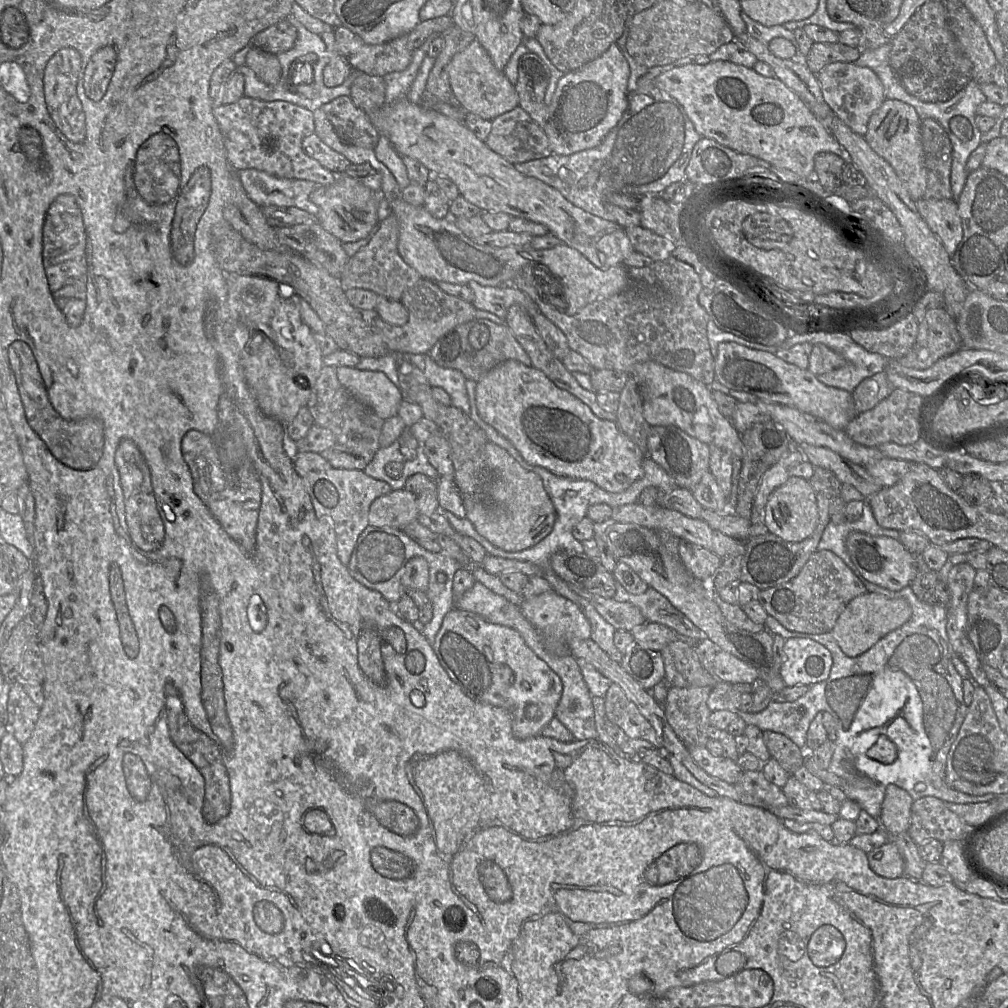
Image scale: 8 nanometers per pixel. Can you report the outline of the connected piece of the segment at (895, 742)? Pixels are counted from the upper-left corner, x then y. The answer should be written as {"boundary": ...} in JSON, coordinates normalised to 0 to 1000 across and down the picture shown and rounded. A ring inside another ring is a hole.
{"boundary":[[[909,592],[903,600],[905,610],[892,623],[884,626],[863,644],[850,652],[840,651],[832,642],[825,627],[803,629],[784,626],[768,612],[760,614],[759,622],[766,630],[782,633],[804,633],[817,640],[826,653],[822,672],[808,680],[787,696],[765,695],[755,706],[732,706],[732,711],[755,725],[775,727],[784,732],[793,742],[800,742],[800,730],[808,711],[815,705],[822,706],[828,717],[827,746],[822,764],[837,774],[836,785],[841,794],[848,795],[867,812],[872,812],[879,781],[887,778],[899,784],[906,795],[926,790],[938,796],[962,798],[978,796],[988,788],[965,790],[942,782],[938,776],[940,747],[957,713],[960,701],[955,691],[955,673],[944,658],[946,645],[938,627],[939,602],[923,600]]]}

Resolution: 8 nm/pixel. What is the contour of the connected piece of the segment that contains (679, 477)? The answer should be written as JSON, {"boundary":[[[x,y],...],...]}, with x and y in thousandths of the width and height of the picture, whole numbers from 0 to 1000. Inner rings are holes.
{"boundary":[[[646,423],[642,436],[642,451],[653,459],[671,478],[672,483],[685,487],[703,467],[703,441],[683,432],[671,423]]]}

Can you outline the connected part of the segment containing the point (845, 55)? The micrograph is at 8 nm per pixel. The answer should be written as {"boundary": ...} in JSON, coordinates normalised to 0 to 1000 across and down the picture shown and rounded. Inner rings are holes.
{"boundary":[[[832,42],[808,43],[802,55],[798,58],[801,66],[812,73],[821,63],[827,62],[847,62],[854,56],[852,47],[844,47]]]}

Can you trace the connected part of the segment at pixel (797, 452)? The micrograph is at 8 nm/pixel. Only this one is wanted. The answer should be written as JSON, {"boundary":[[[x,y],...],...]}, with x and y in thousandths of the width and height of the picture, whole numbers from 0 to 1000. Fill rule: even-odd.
{"boundary":[[[786,439],[783,448],[758,469],[749,491],[744,516],[756,518],[764,490],[784,473],[791,472],[803,476],[808,468],[807,460],[798,452],[792,442]]]}

